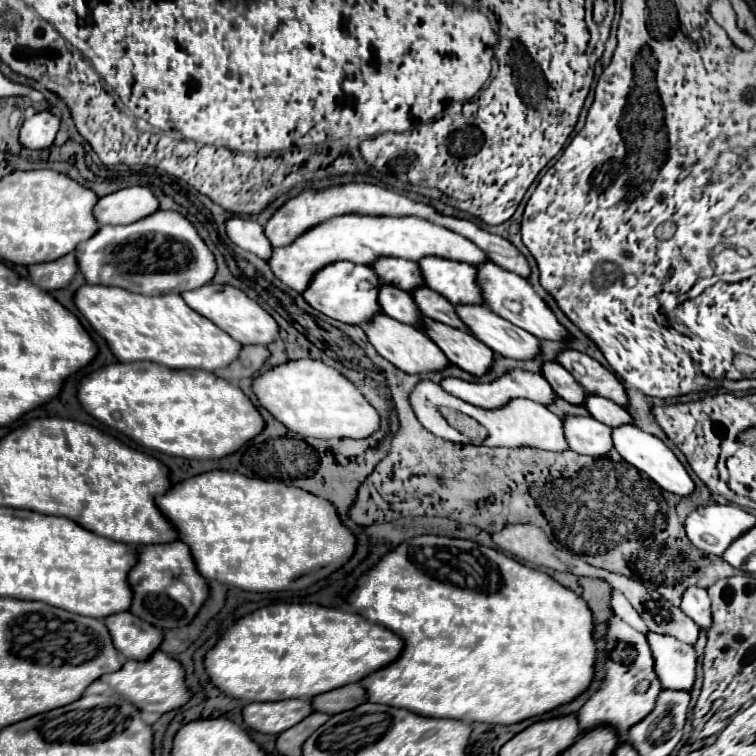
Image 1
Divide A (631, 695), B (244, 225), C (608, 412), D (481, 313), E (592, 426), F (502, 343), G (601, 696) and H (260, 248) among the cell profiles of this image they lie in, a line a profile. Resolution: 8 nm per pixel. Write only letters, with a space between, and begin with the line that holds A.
A G
B H
C
D F
E

